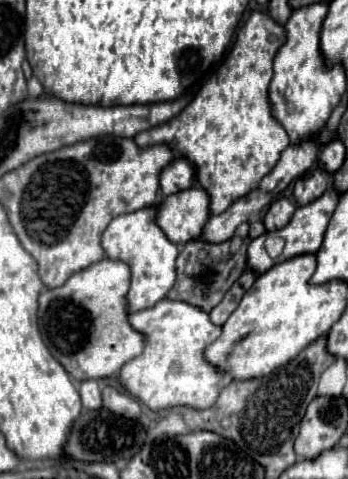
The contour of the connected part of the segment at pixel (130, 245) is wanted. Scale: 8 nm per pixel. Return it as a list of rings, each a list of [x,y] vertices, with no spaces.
[[[155,206],[143,208],[131,214],[117,216],[103,232],[101,246],[105,256],[111,260],[121,260],[131,270],[131,284],[125,296],[127,312],[139,312],[145,308],[155,306],[165,294],[171,290],[175,282],[175,260],[177,260],[177,246],[167,240],[163,230],[155,224]]]

